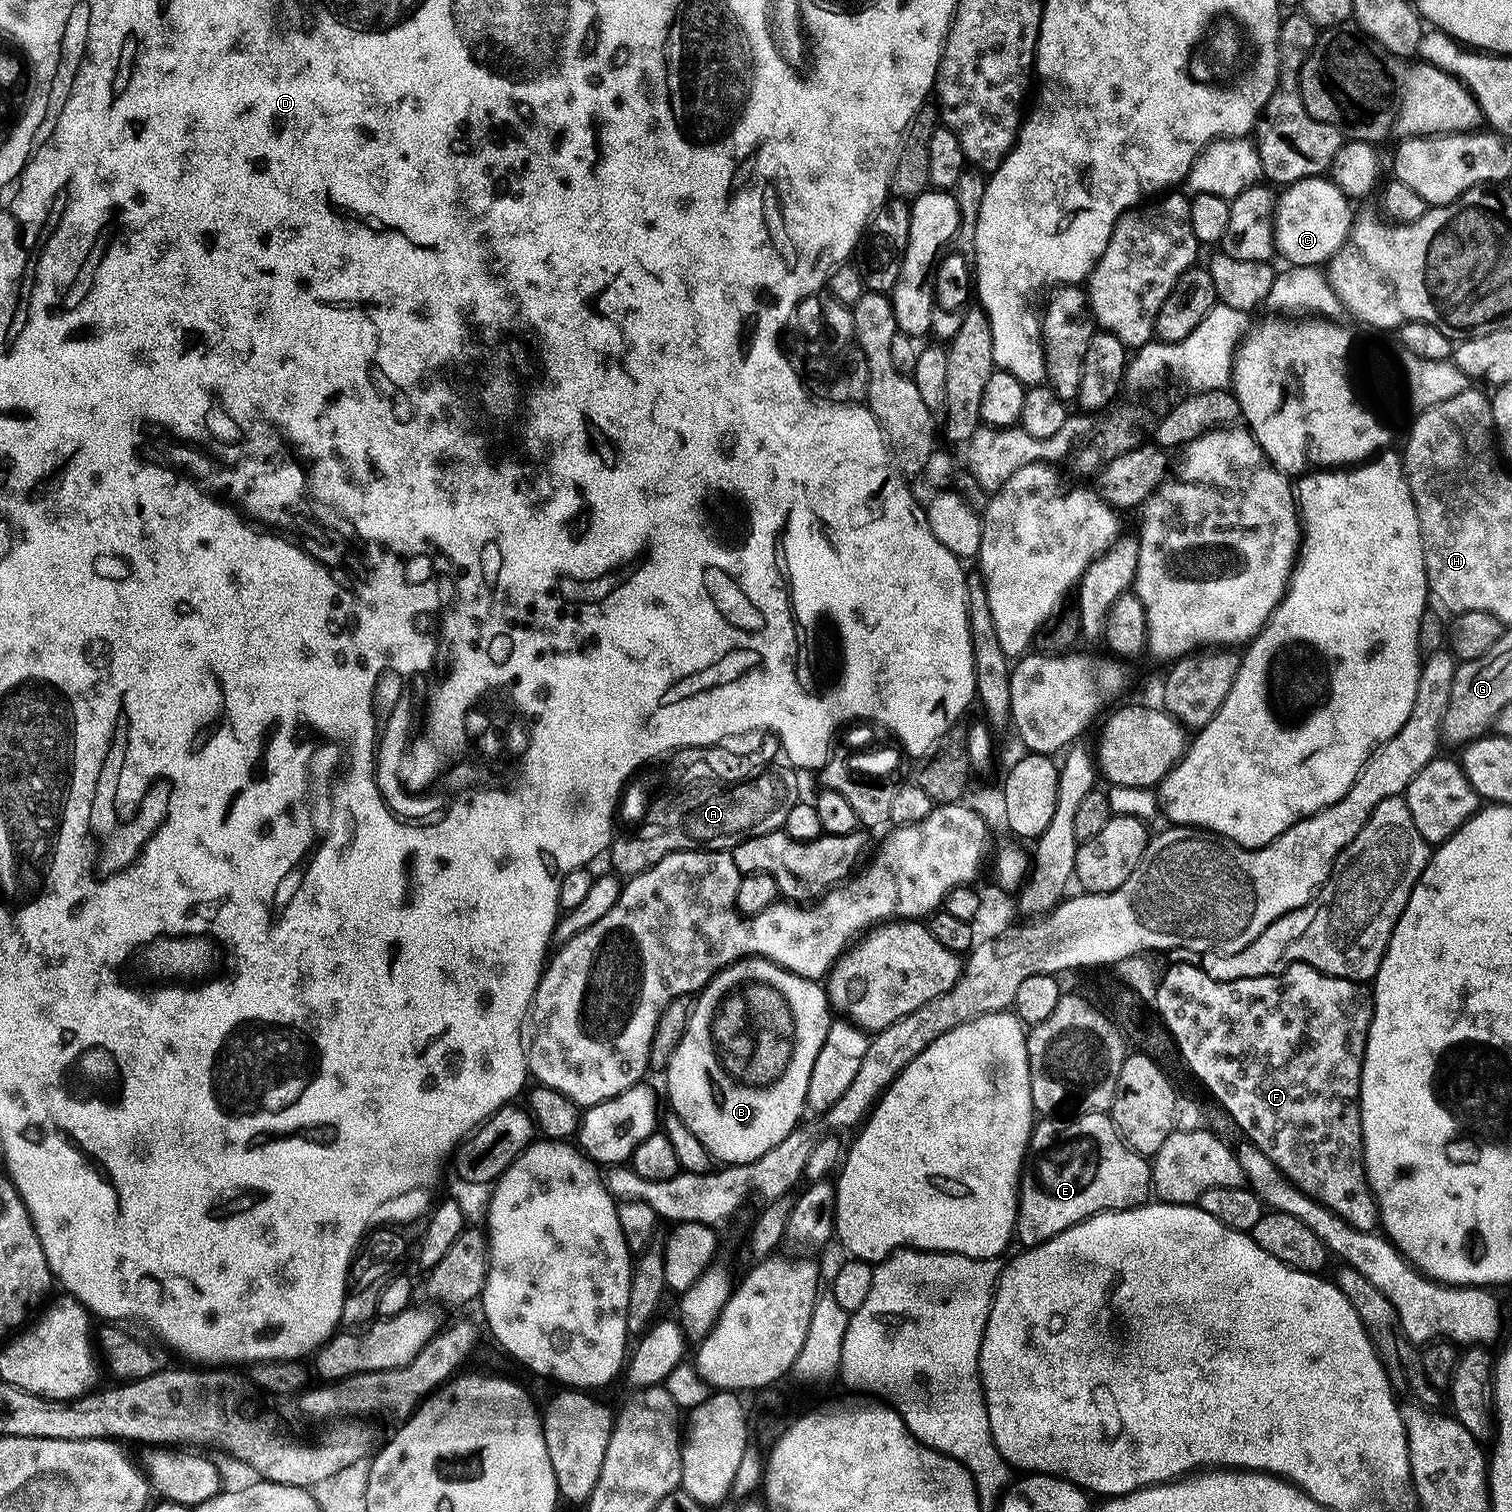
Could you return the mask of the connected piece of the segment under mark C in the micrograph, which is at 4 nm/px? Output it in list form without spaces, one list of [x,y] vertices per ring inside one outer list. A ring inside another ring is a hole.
[[[1316,177],[1314,179],[1306,179],[1302,182],[1298,182],[1297,184],[1287,185],[1283,189],[1282,195],[1279,197],[1277,206],[1276,206],[1276,251],[1282,257],[1285,256],[1289,261],[1287,262],[1293,268],[1320,268],[1324,265],[1327,265],[1329,261],[1336,256],[1338,250],[1342,248],[1342,246],[1347,242],[1349,238],[1349,234],[1352,232],[1352,221],[1354,219],[1354,211],[1352,212],[1352,208],[1354,208],[1353,203],[1348,199],[1348,196],[1342,194],[1340,190],[1338,190],[1335,183],[1328,179],[1327,177]]]

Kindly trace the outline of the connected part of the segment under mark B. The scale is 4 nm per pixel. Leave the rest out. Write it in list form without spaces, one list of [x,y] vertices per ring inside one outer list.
[[[753,958],[740,960],[737,964],[731,964],[726,971],[719,972],[704,987],[704,991],[695,997],[694,1003],[690,1008],[684,1037],[678,1050],[674,1050],[674,1058],[666,1073],[668,1096],[672,1099],[671,1111],[695,1134],[698,1142],[702,1142],[702,1146],[712,1156],[713,1161],[724,1166],[753,1164],[756,1160],[761,1160],[766,1154],[770,1154],[770,1150],[774,1150],[779,1144],[786,1142],[786,1138],[793,1136],[797,1131],[795,1128],[800,1124],[800,1119],[805,1119],[806,1094],[810,1090],[810,1078],[814,1074],[814,1062],[818,1062],[818,1053],[822,1050],[822,1042],[826,1042],[826,1034],[830,1034],[830,1026],[834,1019],[834,1013],[828,1003],[828,993],[815,980],[795,976],[792,972],[786,971],[785,968],[771,964],[768,960]]]

